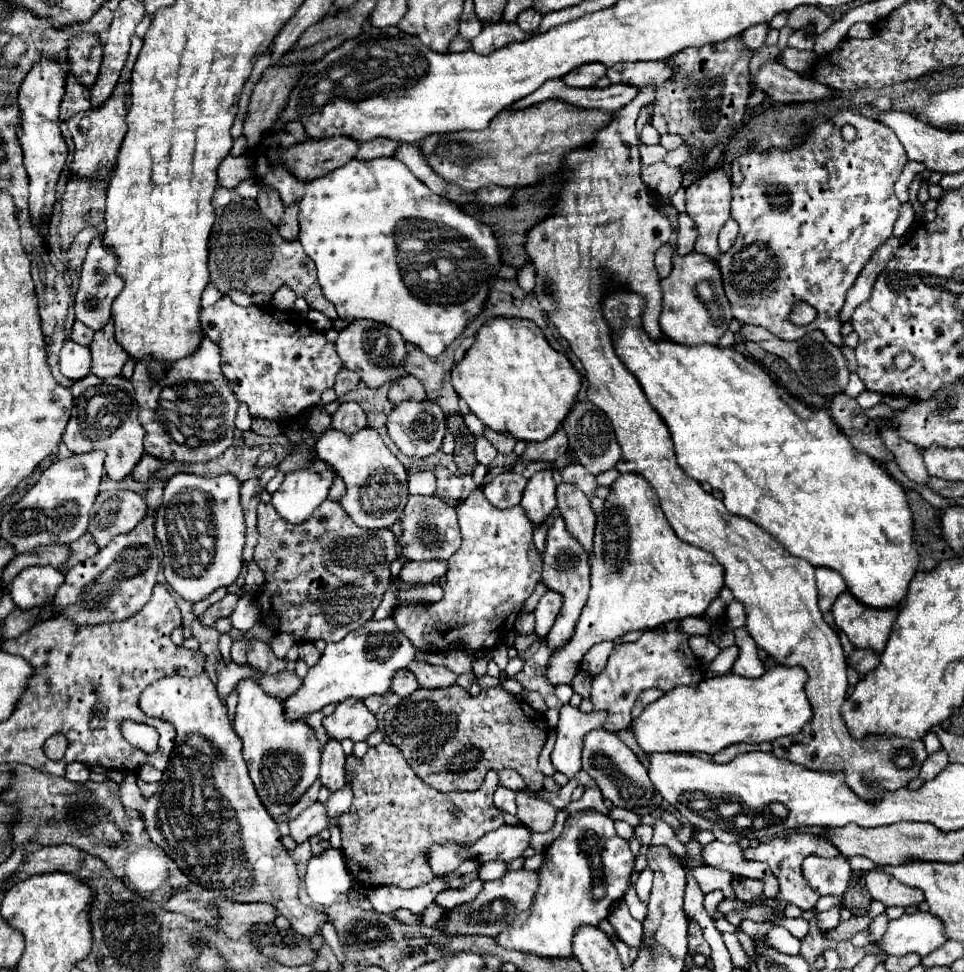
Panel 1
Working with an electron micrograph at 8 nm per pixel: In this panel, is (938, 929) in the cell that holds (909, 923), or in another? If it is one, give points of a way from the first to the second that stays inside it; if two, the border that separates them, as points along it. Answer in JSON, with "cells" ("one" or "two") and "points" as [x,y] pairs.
{"cells":"one","points":[[924,929]]}

